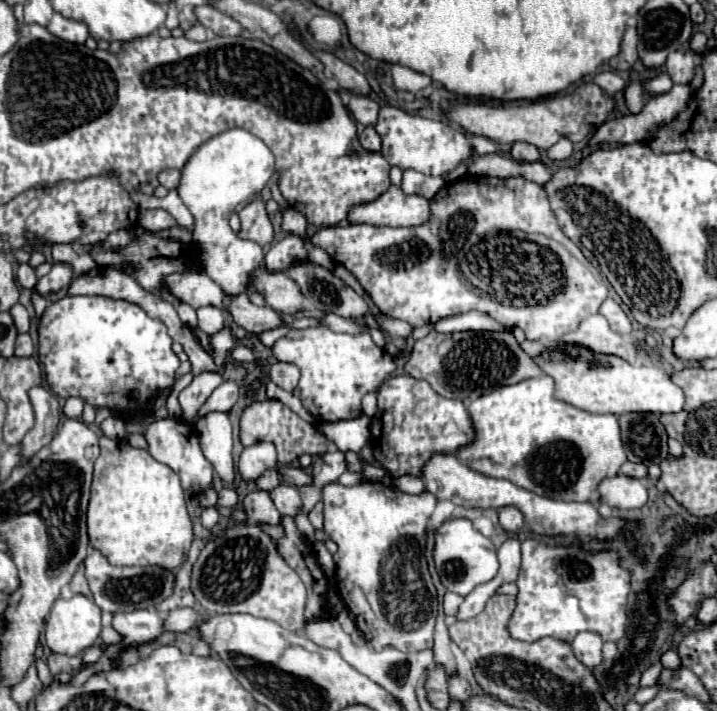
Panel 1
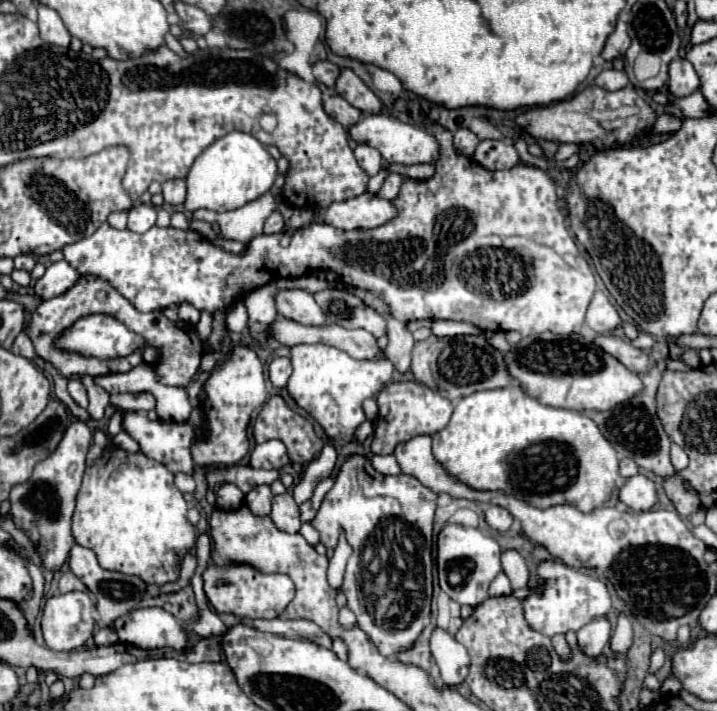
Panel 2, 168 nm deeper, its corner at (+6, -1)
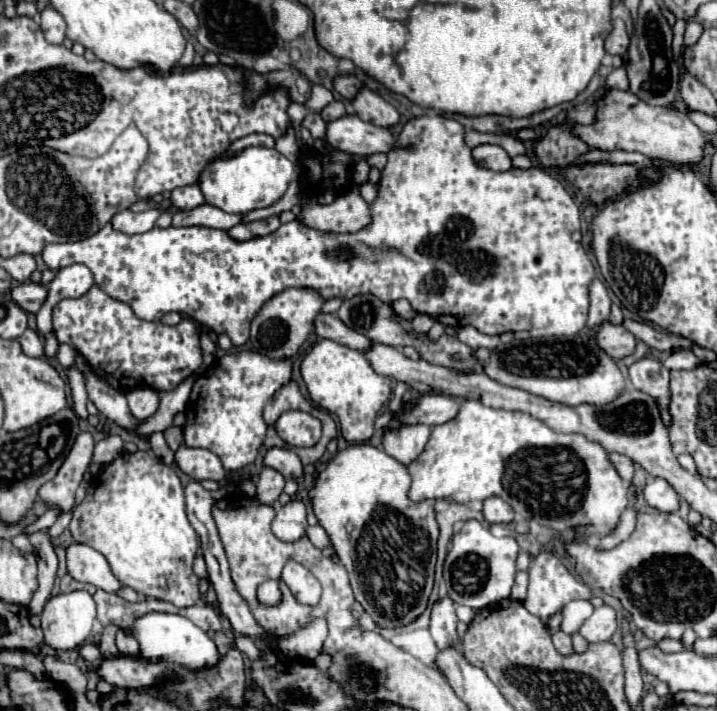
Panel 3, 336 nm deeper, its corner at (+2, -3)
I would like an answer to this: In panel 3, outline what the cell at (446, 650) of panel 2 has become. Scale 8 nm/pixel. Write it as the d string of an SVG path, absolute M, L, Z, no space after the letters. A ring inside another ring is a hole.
M449 596L439 598L431 608L431 622L429 622L429 630L437 648L457 646L459 636L455 626L457 626L457 616L453 600Z

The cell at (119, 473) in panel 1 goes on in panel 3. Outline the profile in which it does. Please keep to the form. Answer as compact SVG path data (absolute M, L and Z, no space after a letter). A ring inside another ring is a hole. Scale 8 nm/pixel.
M149 452L121 454L105 470L101 470L89 482L85 500L73 510L73 520L69 530L79 544L87 544L93 550L101 552L115 578L123 586L131 586L137 594L151 596L175 606L187 608L197 604L203 594L199 592L199 578L193 572L193 558L199 548L199 536L187 520L185 498L179 476L173 468L163 464L157 456Z

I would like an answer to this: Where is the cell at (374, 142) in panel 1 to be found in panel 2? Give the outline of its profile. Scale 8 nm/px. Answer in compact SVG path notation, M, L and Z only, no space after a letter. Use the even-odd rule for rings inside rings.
M357 144L355 146L355 158L359 160L359 166L369 174L375 176L381 168L381 156L375 148L367 146L367 144Z

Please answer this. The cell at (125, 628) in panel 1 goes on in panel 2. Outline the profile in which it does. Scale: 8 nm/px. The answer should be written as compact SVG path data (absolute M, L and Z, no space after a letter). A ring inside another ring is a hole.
M137 608L137 610L131 610L127 616L123 616L115 622L115 632L117 632L121 642L135 644L137 648L163 648L163 646L169 646L169 648L175 648L175 650L181 652L189 644L185 632L181 630L179 620L175 620L175 616L171 616L163 608Z

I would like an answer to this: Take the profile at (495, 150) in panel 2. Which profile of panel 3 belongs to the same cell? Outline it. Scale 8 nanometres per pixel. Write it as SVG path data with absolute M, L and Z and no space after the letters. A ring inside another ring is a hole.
M481 144L481 146L475 146L471 152L473 152L475 164L481 166L481 168L489 168L489 170L503 172L503 170L509 170L513 166L509 154L501 146Z

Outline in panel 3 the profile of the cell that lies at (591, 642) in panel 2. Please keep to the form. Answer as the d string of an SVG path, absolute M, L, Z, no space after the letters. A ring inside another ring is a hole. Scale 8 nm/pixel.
M611 606L595 608L595 612L583 622L581 636L587 642L607 642L611 640L613 632L617 630L617 614Z

